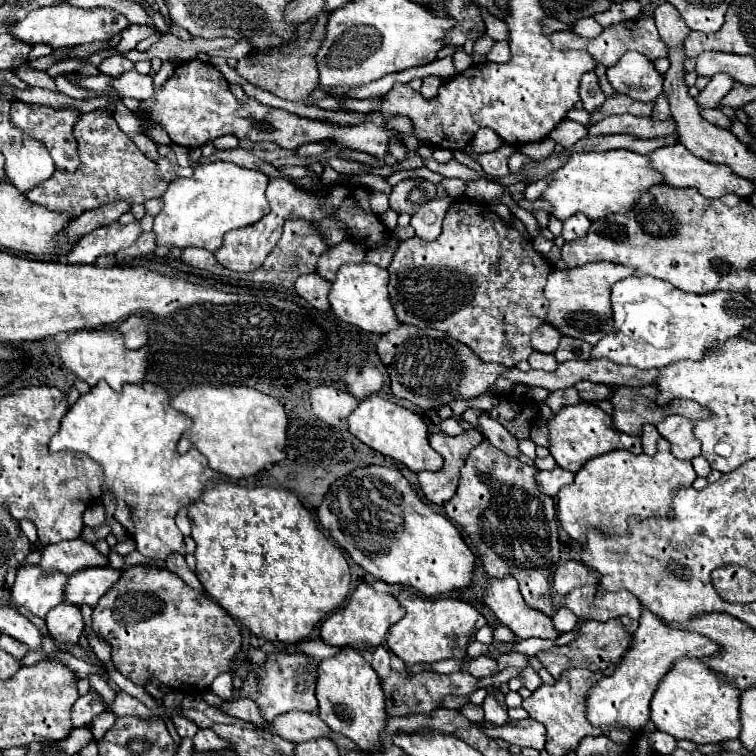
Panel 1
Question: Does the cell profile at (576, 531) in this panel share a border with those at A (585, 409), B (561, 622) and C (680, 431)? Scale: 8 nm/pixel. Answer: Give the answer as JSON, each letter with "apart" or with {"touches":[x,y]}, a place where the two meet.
{"A":{"touches":[606,452]},"B":"apart","C":{"touches":[672,452]}}

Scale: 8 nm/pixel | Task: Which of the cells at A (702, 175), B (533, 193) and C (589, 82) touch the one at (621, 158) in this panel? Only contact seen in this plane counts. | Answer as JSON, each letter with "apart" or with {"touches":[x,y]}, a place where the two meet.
{"A":{"touches":[654,168]},"B":{"touches":[546,186]},"C":"apart"}

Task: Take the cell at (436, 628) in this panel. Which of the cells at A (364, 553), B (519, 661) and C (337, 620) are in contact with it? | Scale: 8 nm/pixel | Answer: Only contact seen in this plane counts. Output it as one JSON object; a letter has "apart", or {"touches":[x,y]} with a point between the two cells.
{"A":{"touches":[420,593]},"B":"apart","C":{"touches":[397,621]}}

